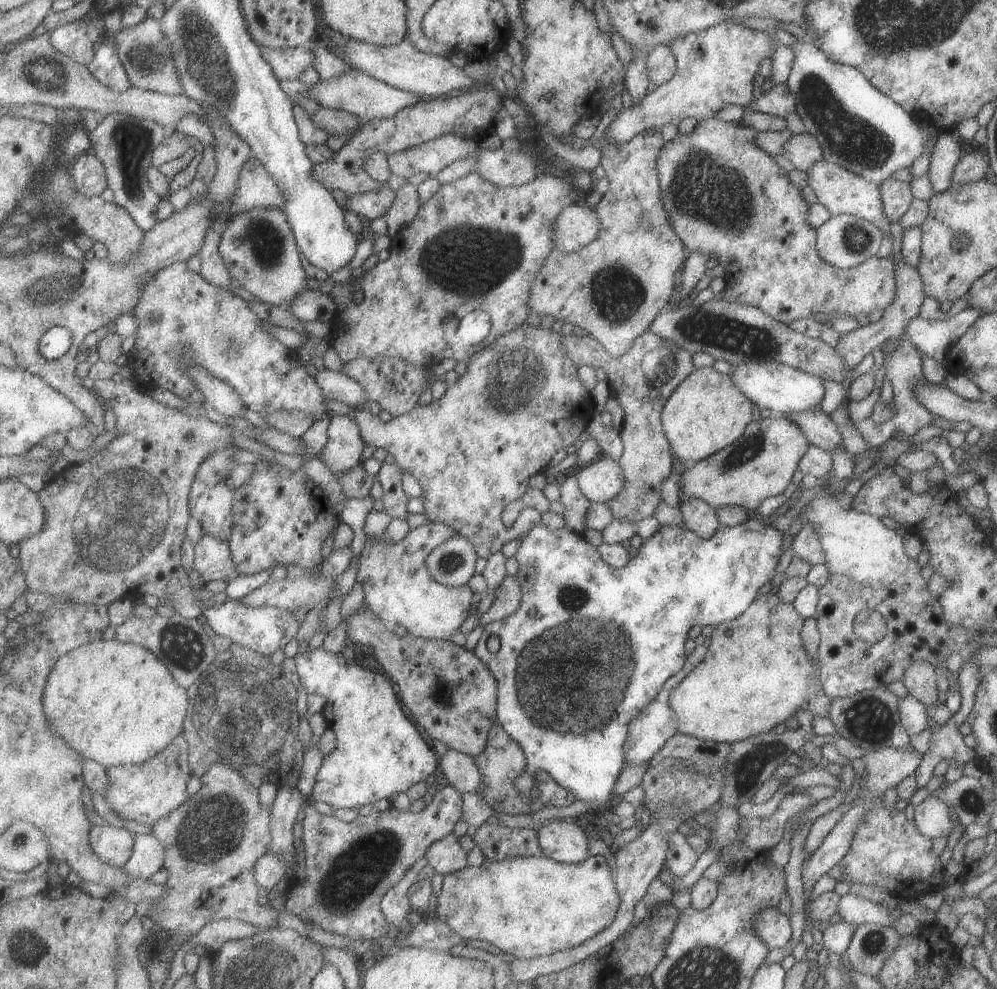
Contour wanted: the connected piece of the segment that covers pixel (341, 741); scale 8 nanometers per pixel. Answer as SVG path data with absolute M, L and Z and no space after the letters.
M323 648L300 650L294 657L301 686L306 693L324 696L328 701L323 710L330 727L338 736L335 751L325 756L318 779L311 796L311 801L321 801L336 809L358 809L367 804L375 804L383 798L390 800L392 796L407 792L413 784L427 780L431 774L437 772L440 759L435 754L417 726L405 714L399 692L395 692L391 678L385 672L367 670L355 662L345 660L341 654L334 655L325 652Z

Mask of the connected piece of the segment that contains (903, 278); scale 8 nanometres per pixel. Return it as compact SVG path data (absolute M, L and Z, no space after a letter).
M901 256L893 259L893 262L895 262L895 294L893 300L882 310L882 315L874 323L872 322L865 327L857 327L850 333L842 334L834 346L836 354L843 359L844 365L849 370L853 370L854 366L859 364L859 361L866 354L869 354L876 347L881 347L888 339L903 337L906 321L917 317L919 314L921 303L926 296L921 277L917 269L907 266Z

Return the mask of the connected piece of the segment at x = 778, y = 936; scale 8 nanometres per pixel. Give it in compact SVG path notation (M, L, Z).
M776 906L759 909L752 920L752 929L769 950L785 946L792 935L788 916Z

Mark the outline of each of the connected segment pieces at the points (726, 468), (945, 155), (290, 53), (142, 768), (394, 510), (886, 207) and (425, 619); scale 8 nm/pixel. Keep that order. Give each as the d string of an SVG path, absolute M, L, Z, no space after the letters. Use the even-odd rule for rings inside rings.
M772 414L760 422L751 421L731 444L674 477L678 485L677 506L684 499L694 498L704 500L714 509L743 507L750 515L756 514L762 500L787 488L808 444L802 430L783 415Z
M955 130L938 134L930 152L930 163L926 172L934 195L953 184L951 175L959 160L960 144L961 138Z
M263 47L265 60L272 64L279 80L297 80L316 62L314 54L306 47L271 48Z
M181 733L165 750L143 764L108 767L110 783L104 798L109 808L124 819L134 820L149 827L152 827L157 819L166 817L173 809L179 808L189 796L187 784L193 776L189 766L189 751L192 746Z
M382 463L377 479L383 486L383 502L385 510L392 519L405 519L409 516L407 504L410 497L403 490L403 472L405 470L401 465L395 463Z
M889 176L878 186L885 216L894 223L908 209L913 200L910 184Z
M427 522L420 527L411 529L411 532L400 543L388 543L377 539L376 541L368 540L361 552L360 567L357 572L358 582L363 588L365 604L371 612L374 612L388 628L393 625L403 626L408 634L426 639L443 639L449 641L449 638L461 628L469 614L469 606L474 603L475 592L471 585L462 587L448 587L439 582L429 572L426 560L432 554L435 547L447 542L452 536L459 535L454 527L445 523Z

